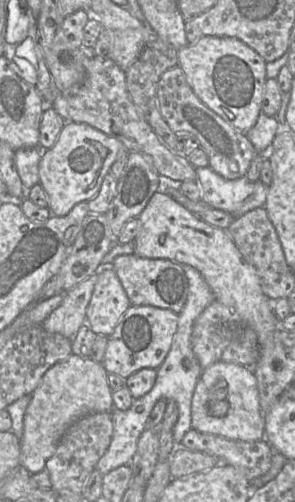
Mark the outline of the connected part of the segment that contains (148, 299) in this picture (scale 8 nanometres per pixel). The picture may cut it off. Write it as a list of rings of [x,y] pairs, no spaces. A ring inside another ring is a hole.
[[[135,254],[117,256],[112,264],[131,305],[154,306],[169,309],[178,314],[182,310],[188,293],[188,280],[181,266],[166,259],[150,259]]]

